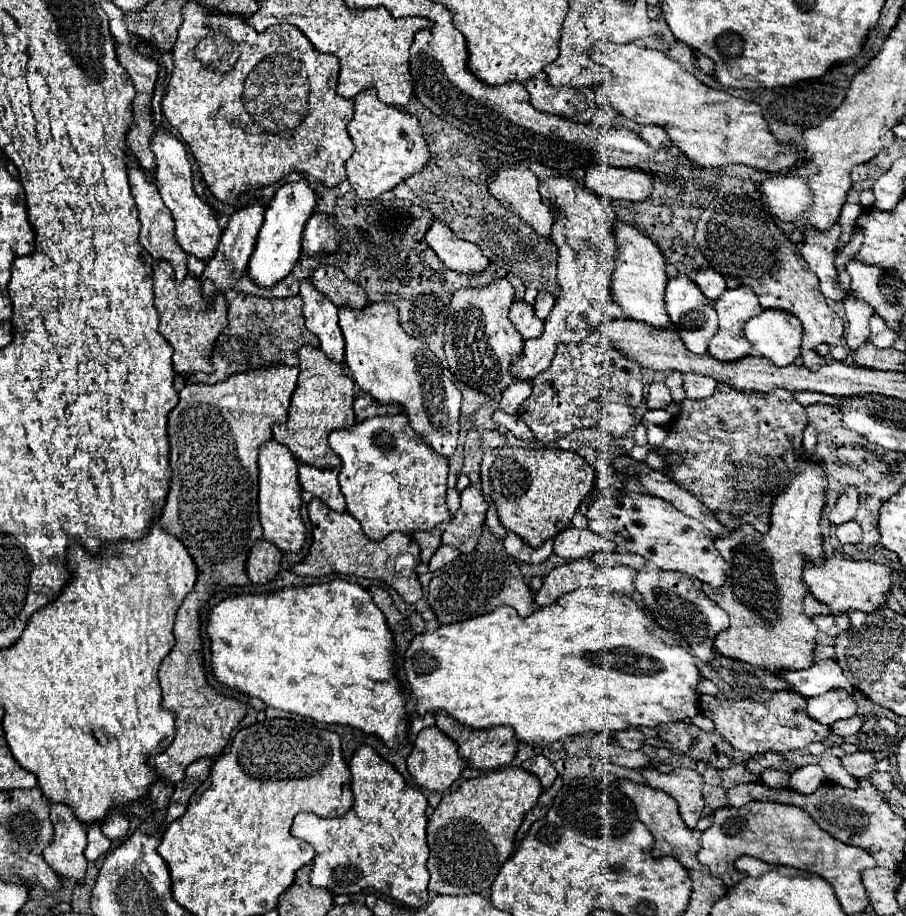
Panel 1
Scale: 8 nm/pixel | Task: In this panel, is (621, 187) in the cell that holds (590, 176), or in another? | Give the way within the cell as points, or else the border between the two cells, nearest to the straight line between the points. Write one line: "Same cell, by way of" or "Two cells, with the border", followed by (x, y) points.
Same cell, by way of (604, 188)

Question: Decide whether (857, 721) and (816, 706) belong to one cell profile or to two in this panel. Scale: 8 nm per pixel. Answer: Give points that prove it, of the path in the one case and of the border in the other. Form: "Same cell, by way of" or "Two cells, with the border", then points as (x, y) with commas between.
Two cells, with the border (830, 726), (833, 726), (837, 721), (843, 719), (850, 719), (851, 717), (854, 717), (857, 714)

